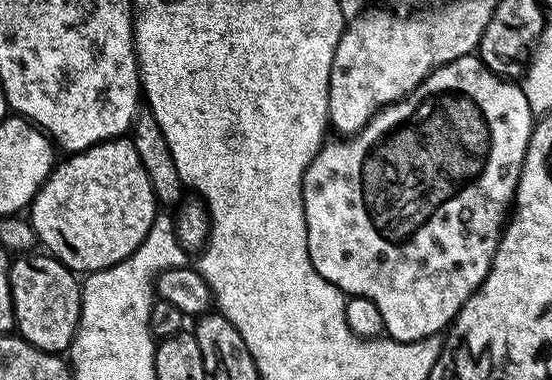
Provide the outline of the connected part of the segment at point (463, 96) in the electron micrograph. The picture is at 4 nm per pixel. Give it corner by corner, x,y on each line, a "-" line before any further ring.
471,53
436,68
406,98
389,103
376,112
365,129
357,135
335,138
335,143
323,142
322,148
318,150
316,157
312,157
302,178
308,257
316,273
320,273
320,277
339,287
347,296
359,295
372,301
372,305
380,309
385,334
391,339
416,341
423,339
425,335
436,335
449,328
459,309
468,301
468,297
486,280
486,274
498,248
498,241
502,237
504,224
508,219
508,212
514,202
514,191
518,188
522,162
526,160
528,141
535,122
536,116
530,112
528,97
524,97
521,86
517,82
503,79
479,59
477,54

